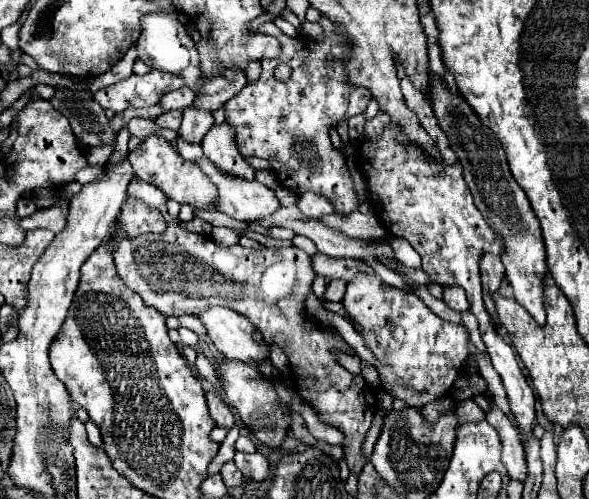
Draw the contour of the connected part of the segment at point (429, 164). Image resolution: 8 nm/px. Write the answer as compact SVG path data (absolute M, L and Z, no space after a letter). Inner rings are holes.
M397 61L397 73L401 79L405 103L419 117L419 123L429 133L429 137L435 141L435 147L441 153L441 161L433 159L419 143L399 143L397 137L403 135L401 125L391 123L389 115L385 111L379 111L371 121L365 123L365 135L361 141L361 155L363 155L361 169L367 177L369 189L371 189L373 207L377 211L381 225L393 237L407 239L411 243L411 247L421 255L423 271L435 283L459 285L467 291L467 299L471 303L473 315L479 321L479 331L485 341L487 353L493 361L495 371L503 379L511 411L517 417L519 427L523 431L531 433L531 429L535 425L535 393L529 387L529 383L517 363L513 347L505 341L505 335L501 333L497 323L485 311L483 295L481 295L479 259L487 251L493 255L501 255L503 253L501 237L487 225L487 221L475 207L471 191L467 189L467 185L463 181L459 159L449 149L447 137L437 125L437 119L433 115L427 95L409 81L401 61Z

